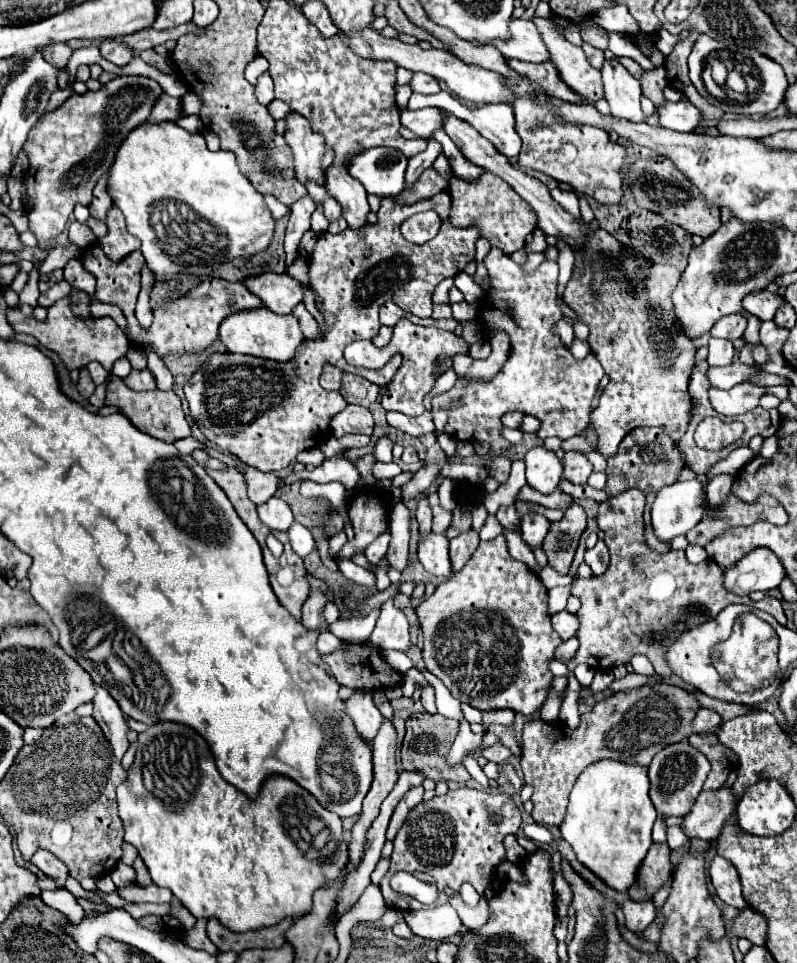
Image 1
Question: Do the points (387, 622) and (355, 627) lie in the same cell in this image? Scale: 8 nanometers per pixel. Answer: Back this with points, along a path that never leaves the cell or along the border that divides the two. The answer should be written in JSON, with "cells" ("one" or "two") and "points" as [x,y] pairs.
{"cells":"two","points":[[367,644],[370,635],[372,635],[372,631],[374,631],[374,627],[376,627],[378,617],[380,617],[380,613],[382,611],[381,608]]}

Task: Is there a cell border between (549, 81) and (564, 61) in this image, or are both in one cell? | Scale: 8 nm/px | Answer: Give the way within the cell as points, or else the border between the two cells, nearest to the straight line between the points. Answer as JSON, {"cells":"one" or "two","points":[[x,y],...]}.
{"cells":"two","points":[[549,60],[556,67],[560,79],[574,93],[585,99],[585,102]]}

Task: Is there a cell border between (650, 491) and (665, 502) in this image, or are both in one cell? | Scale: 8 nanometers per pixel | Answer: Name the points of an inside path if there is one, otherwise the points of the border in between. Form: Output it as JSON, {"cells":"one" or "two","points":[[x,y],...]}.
{"cells":"two","points":[[669,542],[660,541],[656,537],[651,526],[651,506],[656,495],[664,487],[673,485],[678,481]]}

